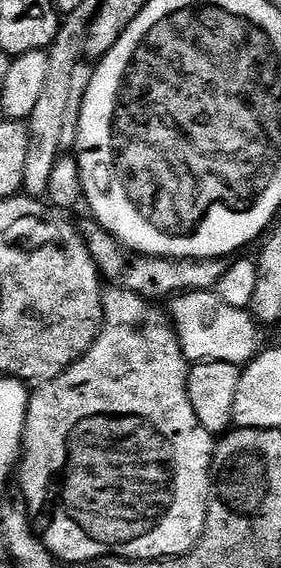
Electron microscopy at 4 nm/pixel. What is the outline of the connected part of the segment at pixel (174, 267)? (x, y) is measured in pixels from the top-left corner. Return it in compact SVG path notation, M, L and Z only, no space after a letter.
M88 220L80 223L81 239L85 242L97 272L110 287L135 292L154 304L176 298L178 294L196 290L213 290L227 272L229 262L225 258L156 258L131 250L120 242L114 234L107 232L100 221Z

